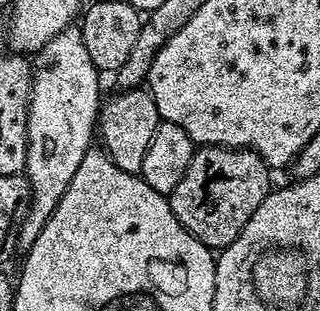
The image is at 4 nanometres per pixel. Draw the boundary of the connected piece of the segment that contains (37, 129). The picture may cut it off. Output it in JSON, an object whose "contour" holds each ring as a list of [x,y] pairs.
{"contour":[[[80,27],[64,28],[36,53],[27,114],[27,162],[23,173],[29,182],[31,199],[19,230],[18,249],[28,250],[35,238],[39,238],[43,226],[47,226],[51,214],[71,186],[71,178],[75,178],[83,154],[87,154],[94,143],[103,103],[100,79],[102,77],[87,55],[87,46],[83,46]]]}

